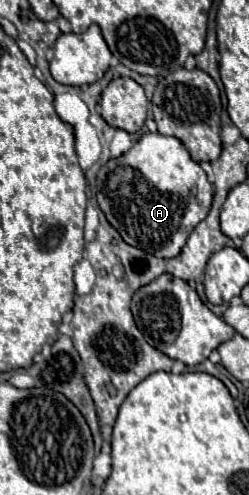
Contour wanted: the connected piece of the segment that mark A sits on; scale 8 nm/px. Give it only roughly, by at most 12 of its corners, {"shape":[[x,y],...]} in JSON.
{"shape":[[145,132],[97,172],[127,244],[173,258],[213,186],[179,138]]}

